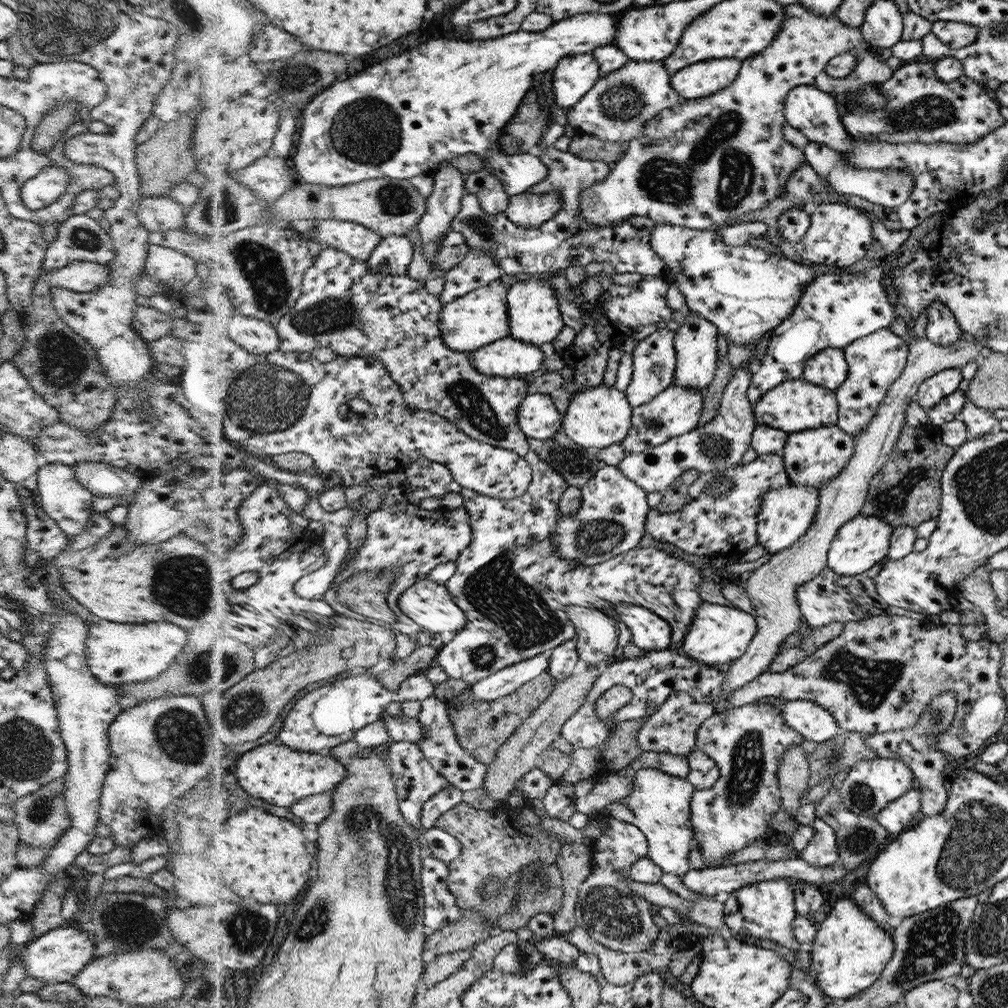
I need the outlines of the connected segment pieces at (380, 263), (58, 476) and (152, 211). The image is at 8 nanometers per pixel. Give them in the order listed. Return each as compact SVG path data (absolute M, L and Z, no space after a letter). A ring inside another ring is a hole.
M393 234L383 237L383 241L367 261L375 274L381 272L386 275L402 276L410 270L414 254L416 246L408 235Z
M41 462L41 467L37 470L37 492L43 509L56 521L68 539L78 536L84 530L94 512L95 495L80 484L73 466L60 462Z
M169 195L142 197L137 213L140 225L150 233L174 231L186 222L184 207Z

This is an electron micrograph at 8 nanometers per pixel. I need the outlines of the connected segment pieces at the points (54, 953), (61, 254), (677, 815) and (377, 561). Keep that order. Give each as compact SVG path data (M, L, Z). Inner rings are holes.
M67 924L49 930L19 950L23 957L25 973L45 983L73 982L75 976L95 958L93 936L94 934L88 934L78 926Z
M87 214L72 215L61 224L56 238L47 245L45 261L42 263L42 271L58 270L74 260L86 260L98 264L110 263L115 257L115 246L110 235L103 230L99 222L87 216Z
M636 769L634 774L635 783L631 793L626 798L609 804L606 810L608 814L643 831L650 847L648 858L664 873L684 876L690 870L688 852L690 840L695 836L691 818L691 798L692 793L696 792L695 786L686 778L668 775L658 769Z
M404 501L397 505L390 505L390 507L383 507L372 512L368 516L368 535L367 540L361 546L354 556L354 562L345 568L344 571L336 577L333 588L326 594L325 600L334 607L334 610L339 615L360 622L370 622L376 626L388 628L388 630L396 631L406 636L415 637L418 632L422 632L424 628L414 619L410 618L399 606L400 598L416 586L418 582L428 580L432 576L432 572L448 562L458 562L463 550L468 548L471 544L474 531L470 525L470 514L461 506L455 508L449 505L443 505L441 508L434 511L425 510L419 504L412 503L411 501ZM400 568L402 575L397 580L397 583L391 590L387 601L389 608L397 615L396 622L386 623L382 620L365 617L354 611L348 610L348 614L344 614L344 604L338 602L336 595L340 586L349 578L360 576L360 572L380 571L380 569L397 569Z

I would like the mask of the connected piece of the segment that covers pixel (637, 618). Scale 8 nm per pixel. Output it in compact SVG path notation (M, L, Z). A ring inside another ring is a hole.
M618 604L614 607L618 620L632 633L632 642L645 652L664 650L670 646L670 624L658 614L636 604Z

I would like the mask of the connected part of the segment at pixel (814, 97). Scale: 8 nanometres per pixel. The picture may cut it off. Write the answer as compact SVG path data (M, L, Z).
M796 86L786 96L786 120L788 124L796 130L804 133L810 142L818 142L832 148L838 152L846 151L852 140L848 138L849 134L846 132L845 127L838 114L836 107L836 100L830 93L824 93L815 88L814 86Z

